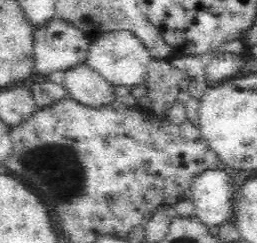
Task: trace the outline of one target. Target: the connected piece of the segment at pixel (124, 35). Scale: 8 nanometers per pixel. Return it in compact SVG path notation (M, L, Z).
M127 29L108 30L93 35L86 62L101 77L112 85L132 86L143 84L147 79L152 55L144 41L135 32Z

